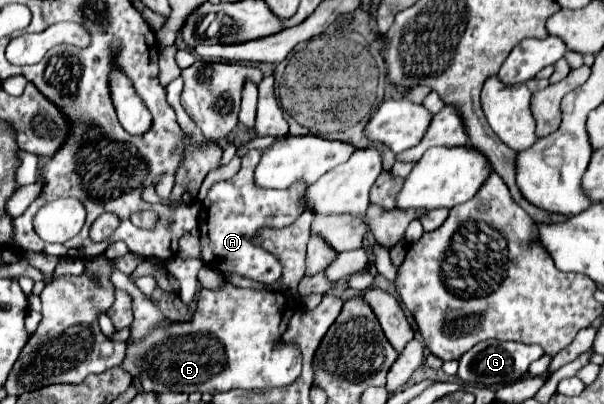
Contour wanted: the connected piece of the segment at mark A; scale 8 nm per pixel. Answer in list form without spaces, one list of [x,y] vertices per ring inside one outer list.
[[[250,150],[242,158],[242,168],[234,178],[210,186],[200,208],[200,250],[202,262],[222,274],[232,272],[248,280],[272,284],[282,276],[282,264],[274,254],[254,244],[254,236],[262,228],[290,226],[290,222],[304,212],[302,206],[298,206],[298,198],[302,198],[306,184],[296,182],[290,190],[262,190],[262,186],[254,186],[254,166],[258,166],[260,156],[260,150]]]

